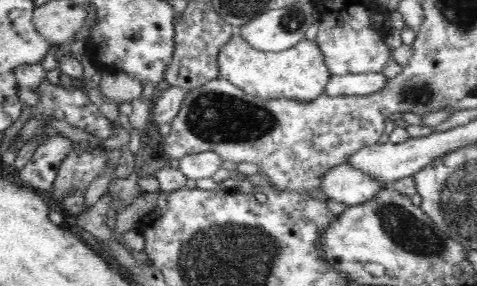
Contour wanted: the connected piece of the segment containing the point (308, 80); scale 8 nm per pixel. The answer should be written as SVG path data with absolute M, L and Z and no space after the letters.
M238 33L220 49L218 75L254 97L276 99L284 97L294 101L314 101L324 94L331 73L327 70L322 50L315 41L302 40L294 47L278 53L254 49Z

